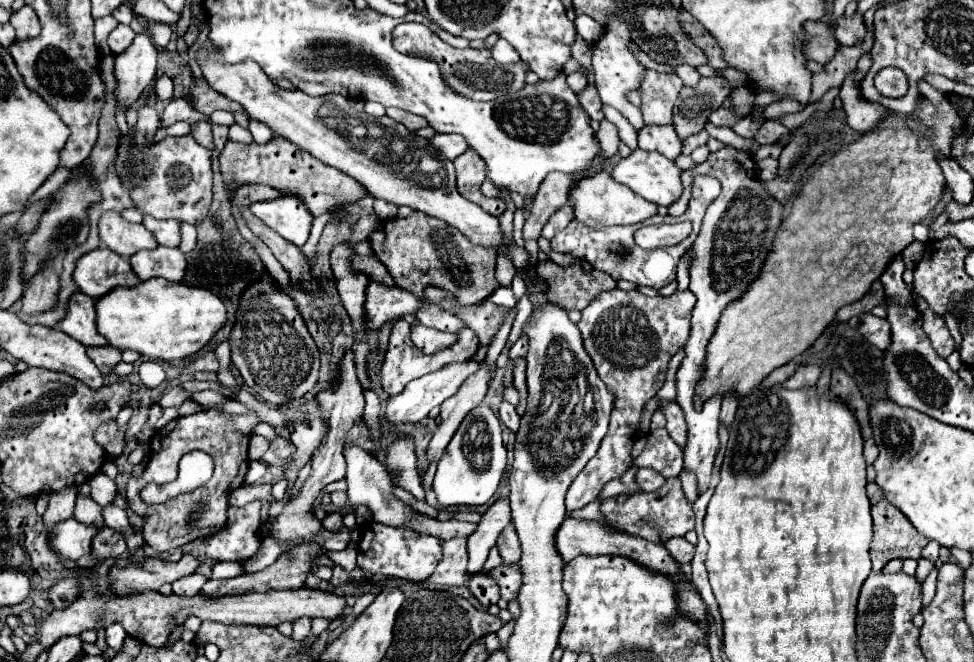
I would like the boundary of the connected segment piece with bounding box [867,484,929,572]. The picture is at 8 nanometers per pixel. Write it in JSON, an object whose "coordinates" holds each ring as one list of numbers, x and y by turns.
{"coordinates":[[867,484,867,496,871,500,871,514,873,514,873,542,871,542,871,562,873,562,873,572,881,572,881,568,893,560,893,558,913,558,919,560,921,558,921,550,927,546,927,538,919,536,919,532,915,532,915,528,911,528,911,522,897,512,897,508,893,504,889,504,885,500,883,490,877,484]]}

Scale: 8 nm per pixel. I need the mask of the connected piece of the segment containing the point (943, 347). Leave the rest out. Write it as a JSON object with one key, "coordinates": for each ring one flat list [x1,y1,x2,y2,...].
{"coordinates":[[931,308,923,312,923,330,941,358,947,358,955,350,955,342,945,326,945,320,939,314,931,312]]}

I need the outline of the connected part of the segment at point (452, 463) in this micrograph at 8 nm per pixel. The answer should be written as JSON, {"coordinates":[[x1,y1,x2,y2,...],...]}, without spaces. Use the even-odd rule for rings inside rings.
{"coordinates":[[481,402,465,416,463,424,459,426,459,430,455,432,455,436,451,438,447,450,439,460,437,474,433,480,433,490,437,494,439,504,479,506,489,502,489,498,497,492,505,464,507,464,507,450,503,446,501,422,495,416,495,412]]}

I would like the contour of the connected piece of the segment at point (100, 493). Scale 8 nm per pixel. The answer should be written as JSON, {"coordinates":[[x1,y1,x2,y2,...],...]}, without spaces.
{"coordinates":[[95,474,89,480,89,484,91,484,91,498,97,504,105,506,105,504,111,504,113,502,113,498,117,494,117,486,115,486,115,482,111,478,107,478,105,474]]}

